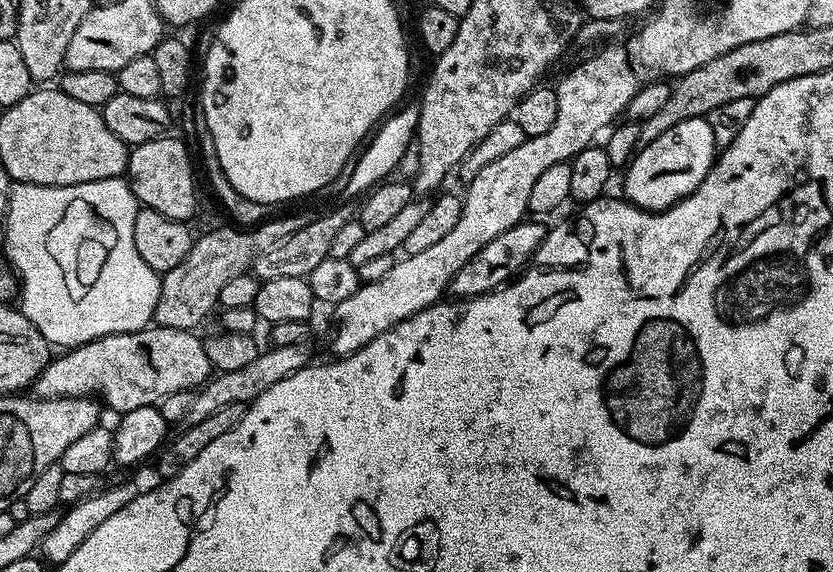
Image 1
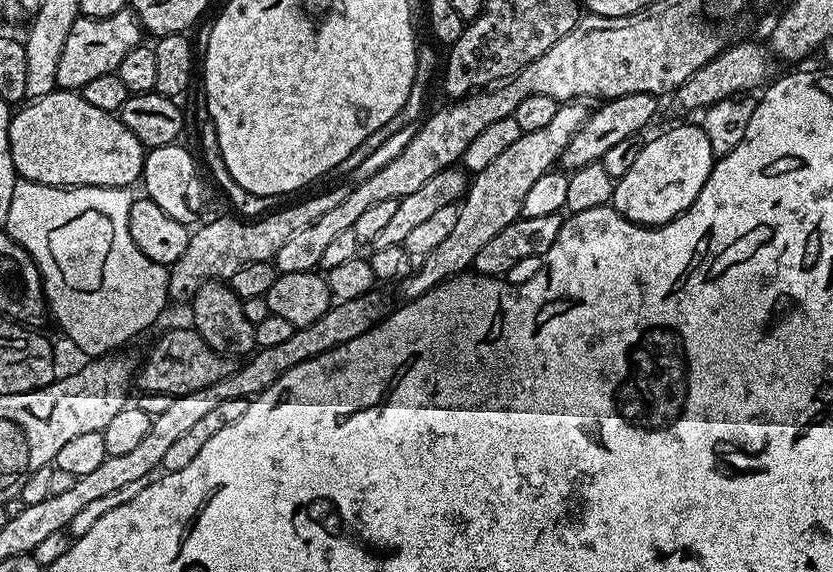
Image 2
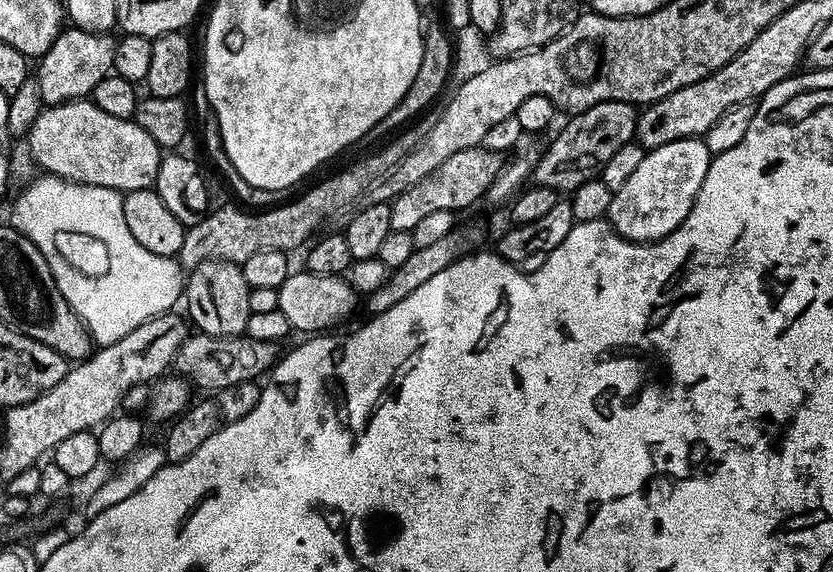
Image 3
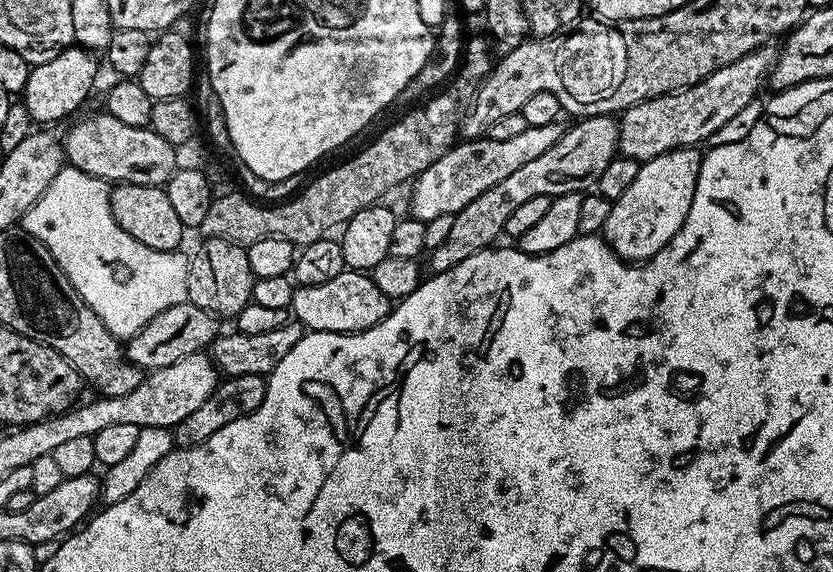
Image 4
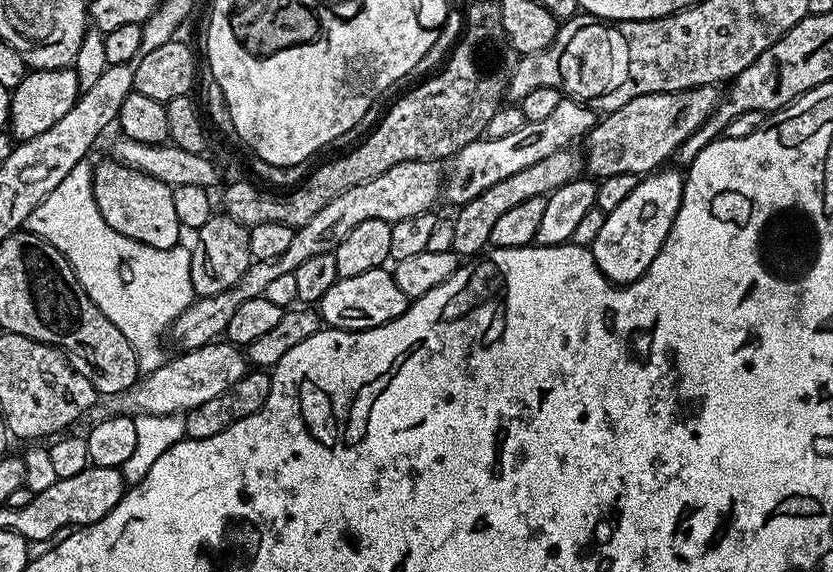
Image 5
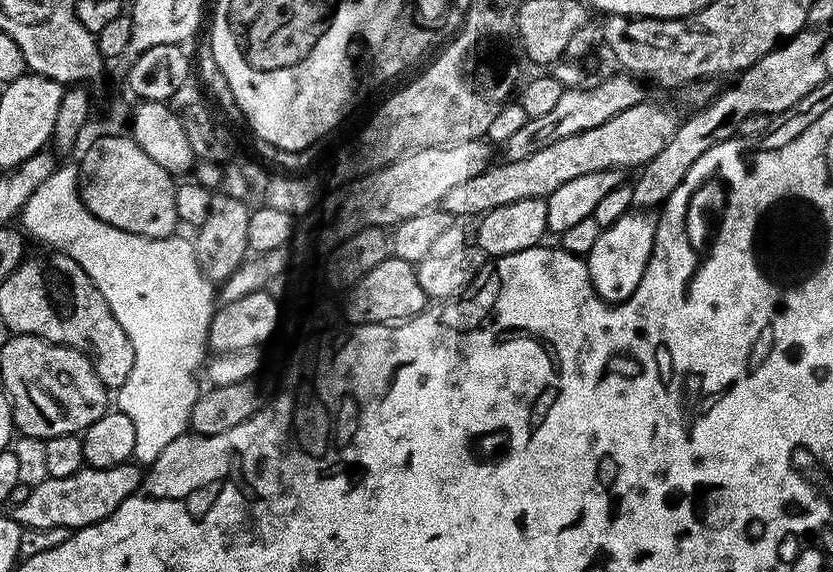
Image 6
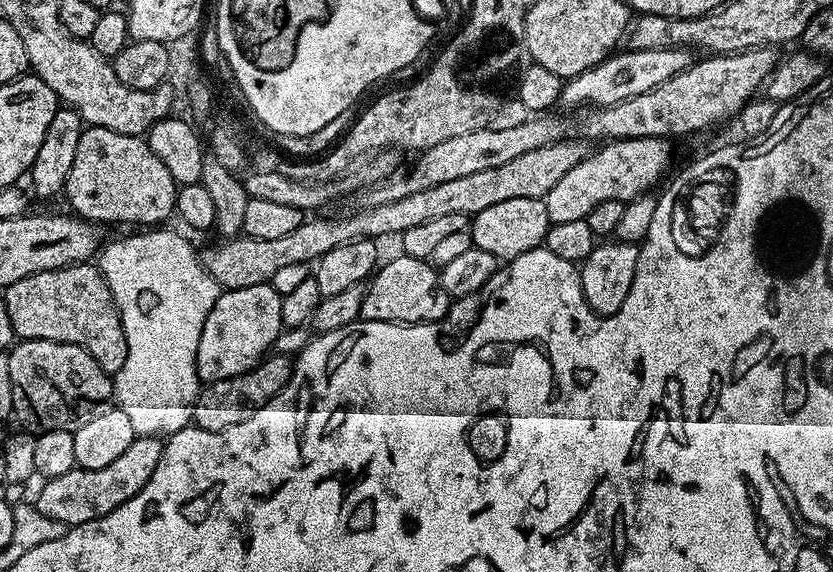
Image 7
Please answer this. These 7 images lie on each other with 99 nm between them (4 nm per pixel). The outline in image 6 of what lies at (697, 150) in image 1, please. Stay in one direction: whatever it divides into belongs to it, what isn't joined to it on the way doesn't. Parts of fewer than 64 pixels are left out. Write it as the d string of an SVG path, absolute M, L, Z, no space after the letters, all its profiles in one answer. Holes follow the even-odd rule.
M648 210L627 212L618 222L600 230L598 242L589 250L586 263L594 290L607 304L620 304L638 290L638 282L642 282L642 274L650 262L655 233L656 216Z

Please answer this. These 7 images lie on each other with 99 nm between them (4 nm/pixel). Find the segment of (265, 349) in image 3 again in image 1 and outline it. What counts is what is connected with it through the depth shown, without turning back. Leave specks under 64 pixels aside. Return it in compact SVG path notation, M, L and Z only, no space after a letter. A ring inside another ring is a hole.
M149 326L137 332L110 334L77 348L69 348L59 353L60 357L49 359L48 365L36 379L34 392L41 400L55 396L86 396L109 404L116 414L138 410L142 406L156 406L162 398L179 392L192 392L199 389L213 375L210 358L206 358L204 340L196 337L195 331L186 328L162 328Z

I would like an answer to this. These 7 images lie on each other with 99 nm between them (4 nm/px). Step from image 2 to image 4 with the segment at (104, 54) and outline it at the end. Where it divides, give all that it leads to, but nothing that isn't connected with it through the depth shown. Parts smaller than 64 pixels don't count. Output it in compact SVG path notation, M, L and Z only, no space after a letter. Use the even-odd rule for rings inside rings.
M73 46L50 58L50 62L35 65L22 93L22 103L30 118L37 125L52 126L55 120L78 111L96 84L96 60L88 49Z

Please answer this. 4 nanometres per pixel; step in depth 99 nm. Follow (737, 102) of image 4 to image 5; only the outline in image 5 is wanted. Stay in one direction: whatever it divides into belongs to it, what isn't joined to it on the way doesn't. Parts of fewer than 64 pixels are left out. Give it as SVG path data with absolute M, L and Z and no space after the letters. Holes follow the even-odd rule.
M710 84L677 92L648 91L644 96L633 96L630 102L611 109L607 113L609 116L601 115L588 131L588 145L582 148L587 171L592 171L591 175L596 178L627 172L640 178L657 171L666 162L663 160L669 161L682 142L686 142L712 113L718 103L716 92Z

